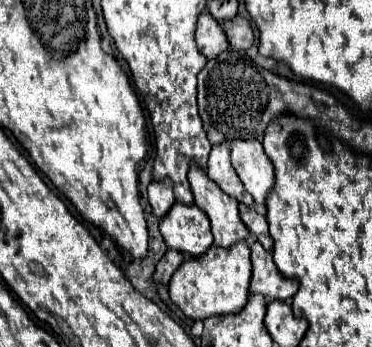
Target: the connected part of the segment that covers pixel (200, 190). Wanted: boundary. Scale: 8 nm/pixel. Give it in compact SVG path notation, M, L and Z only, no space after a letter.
M191 163L189 167L189 183L195 205L203 209L211 221L215 245L229 249L233 243L249 237L249 231L237 211L237 199L223 193L217 183L211 181L203 169L199 169L197 163Z

